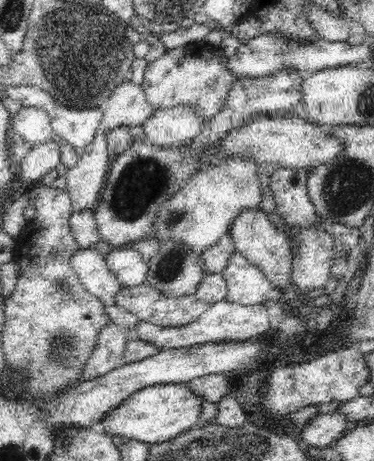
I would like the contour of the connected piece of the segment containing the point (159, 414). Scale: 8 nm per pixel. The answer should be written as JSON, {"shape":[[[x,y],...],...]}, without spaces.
{"shape":[[[185,383],[151,385],[127,397],[122,405],[112,409],[100,422],[104,425],[104,433],[124,441],[142,441],[150,445],[164,443],[200,423],[202,401],[202,396],[190,390]]]}

